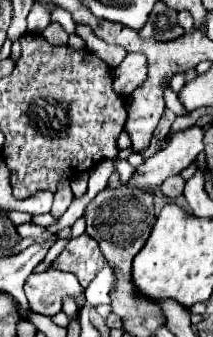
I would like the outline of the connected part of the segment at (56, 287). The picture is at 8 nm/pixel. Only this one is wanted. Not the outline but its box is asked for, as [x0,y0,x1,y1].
[23,268,85,316]

